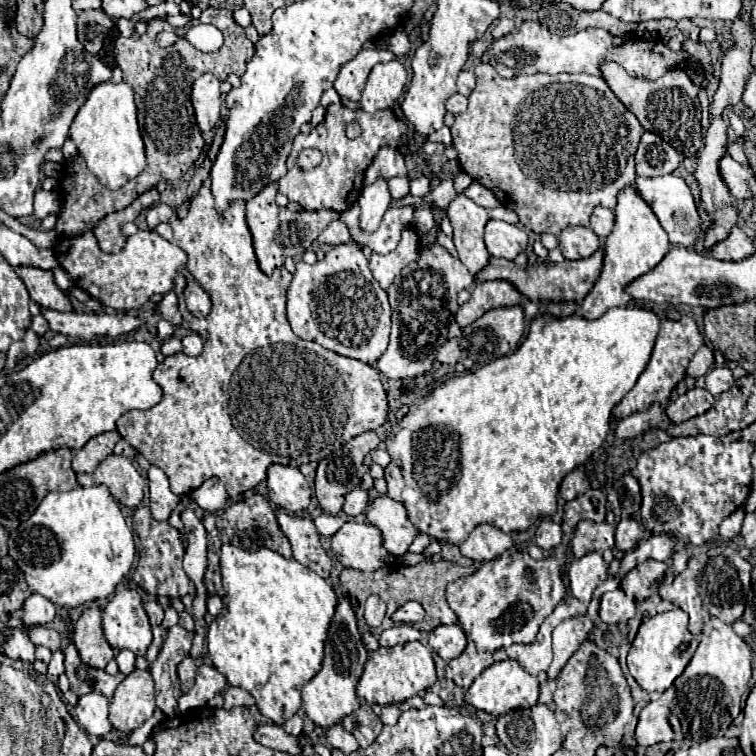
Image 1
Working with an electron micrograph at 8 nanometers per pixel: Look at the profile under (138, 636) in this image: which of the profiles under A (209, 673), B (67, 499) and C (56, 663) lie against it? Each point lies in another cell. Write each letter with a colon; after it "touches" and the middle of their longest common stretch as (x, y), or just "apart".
A: apart
B: touches (111, 595)
C: apart

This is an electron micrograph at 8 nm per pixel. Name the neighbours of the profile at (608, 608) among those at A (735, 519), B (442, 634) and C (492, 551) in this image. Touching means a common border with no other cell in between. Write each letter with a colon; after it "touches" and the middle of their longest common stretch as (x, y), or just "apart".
A: apart
B: apart
C: apart

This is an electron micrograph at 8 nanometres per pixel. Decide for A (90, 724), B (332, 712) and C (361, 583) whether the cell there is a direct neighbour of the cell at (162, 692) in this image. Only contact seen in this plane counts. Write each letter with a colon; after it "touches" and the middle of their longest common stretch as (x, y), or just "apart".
A: apart
B: apart
C: apart

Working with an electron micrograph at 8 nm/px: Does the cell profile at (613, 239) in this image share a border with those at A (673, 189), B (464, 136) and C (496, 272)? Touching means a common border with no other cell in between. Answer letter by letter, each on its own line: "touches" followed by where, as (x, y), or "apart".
A: touches (653, 212)
B: touches (618, 192)
C: touches (597, 277)

